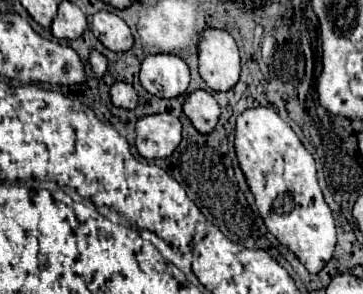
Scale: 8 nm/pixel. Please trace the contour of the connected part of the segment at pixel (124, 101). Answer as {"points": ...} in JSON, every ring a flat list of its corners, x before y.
{"points":[[117,81,111,87,109,95,111,95,111,101,113,101,115,107,135,109,135,105,137,105,137,93,135,93,135,89,129,83,125,83,125,81]]}

